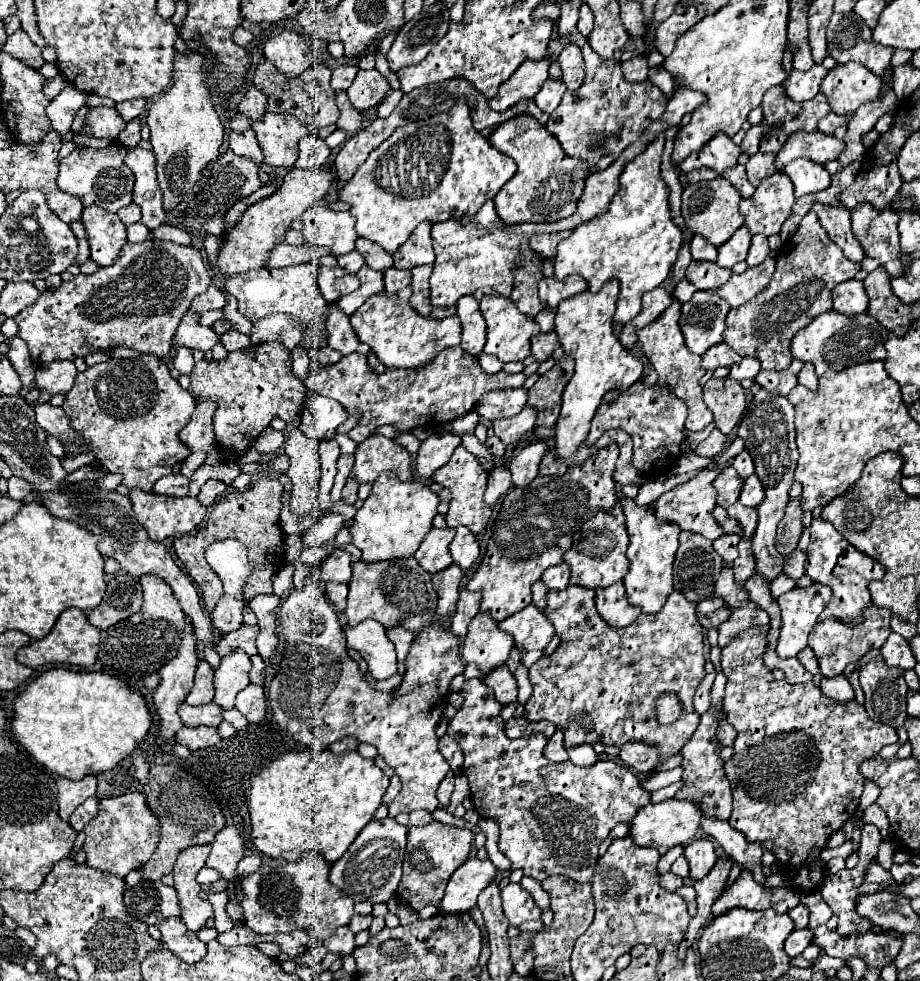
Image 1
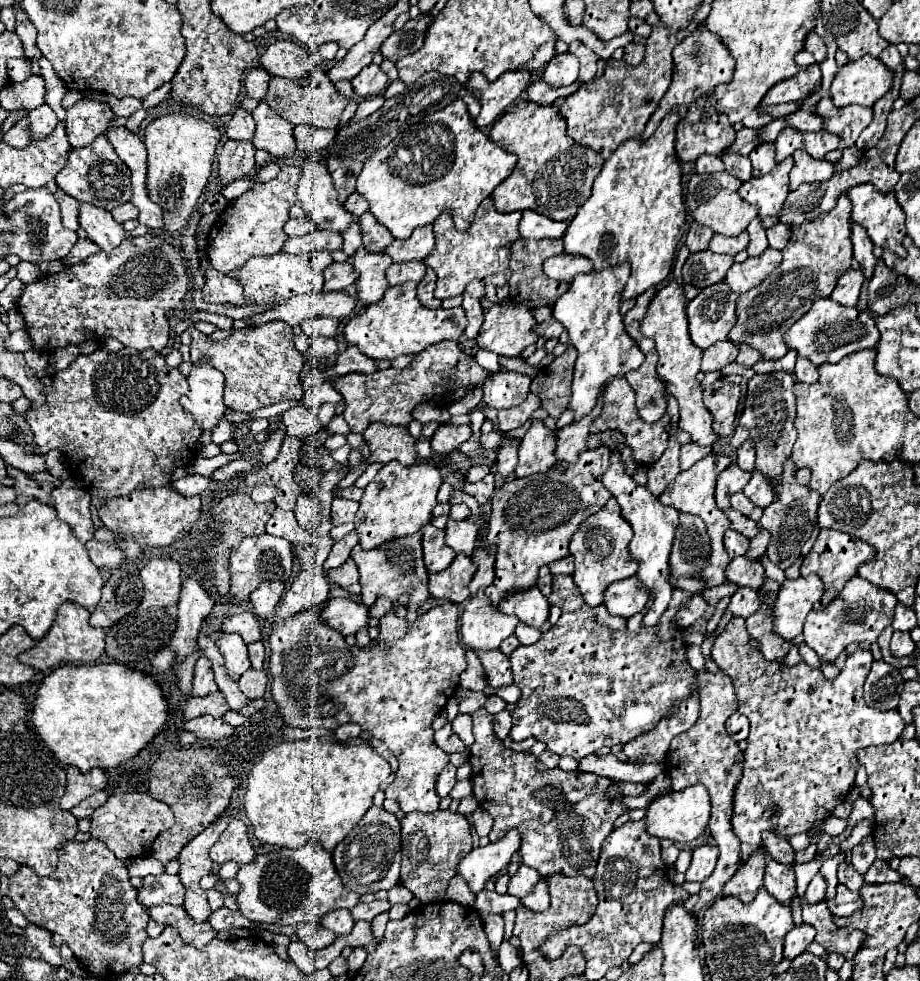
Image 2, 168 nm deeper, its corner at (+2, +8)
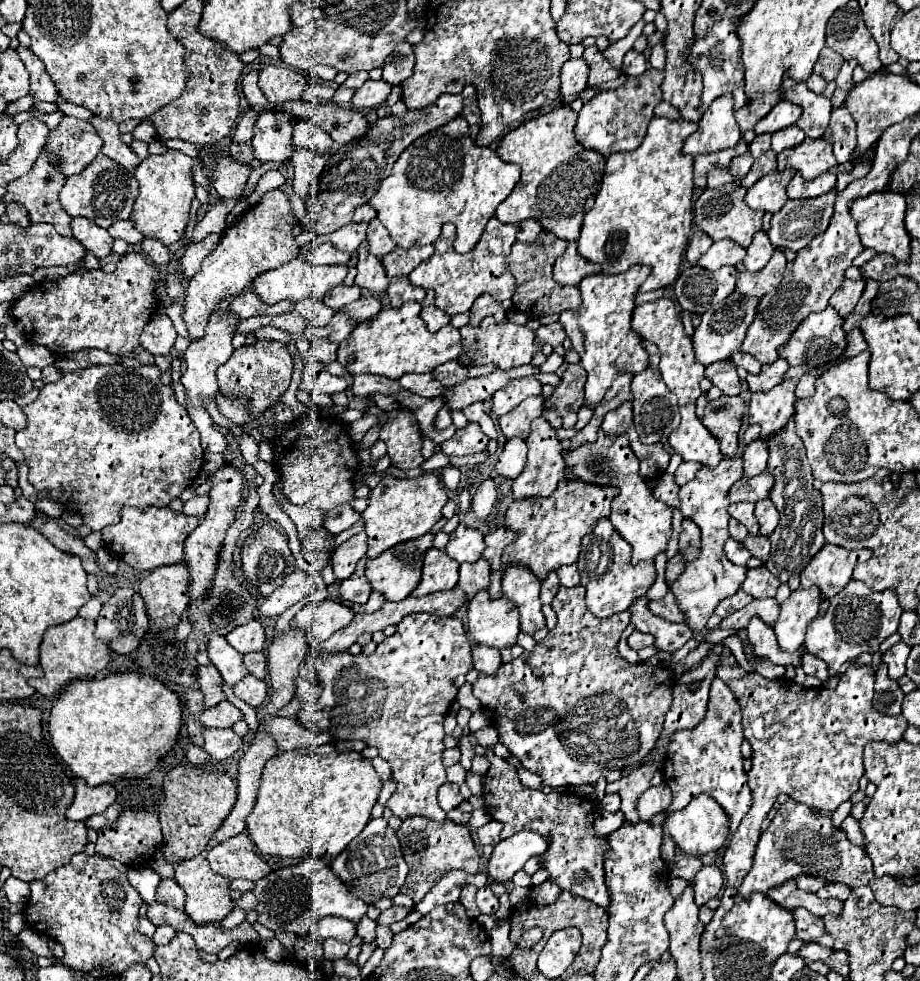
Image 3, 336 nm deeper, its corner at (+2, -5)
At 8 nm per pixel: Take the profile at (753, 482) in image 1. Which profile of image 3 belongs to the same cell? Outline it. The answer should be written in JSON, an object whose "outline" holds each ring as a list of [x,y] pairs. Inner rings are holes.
{"outline":[[[770,499],[758,501],[756,503],[756,519],[760,523],[760,533],[768,537],[768,533],[772,533],[780,521],[778,511],[774,509],[774,503]]]}

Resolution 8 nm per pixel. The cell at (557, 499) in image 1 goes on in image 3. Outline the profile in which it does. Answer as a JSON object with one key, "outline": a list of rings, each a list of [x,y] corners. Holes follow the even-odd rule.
{"outline":[[[560,481],[556,491],[546,499],[530,497],[514,501],[506,511],[504,525],[518,533],[518,539],[504,549],[504,569],[514,563],[524,563],[538,575],[538,579],[546,579],[548,571],[576,563],[582,537],[592,533],[602,517],[610,517],[610,503],[616,495],[616,487],[598,487],[582,481]]]}

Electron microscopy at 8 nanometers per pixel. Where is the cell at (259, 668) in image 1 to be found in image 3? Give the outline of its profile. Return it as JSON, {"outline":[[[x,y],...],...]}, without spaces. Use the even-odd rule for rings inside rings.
{"outline":[[[248,653],[248,655],[244,655],[244,665],[248,667],[248,671],[254,677],[260,677],[260,679],[266,677],[266,657],[264,657],[264,653]]]}

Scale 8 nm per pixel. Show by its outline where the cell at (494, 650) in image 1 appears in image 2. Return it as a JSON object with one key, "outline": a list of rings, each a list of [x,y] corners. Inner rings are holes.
{"outline":[[[478,590],[462,612],[462,644],[474,652],[496,650],[502,640],[514,634],[516,624],[518,620],[514,616],[504,616],[498,612],[498,608],[486,598],[484,590]]]}

